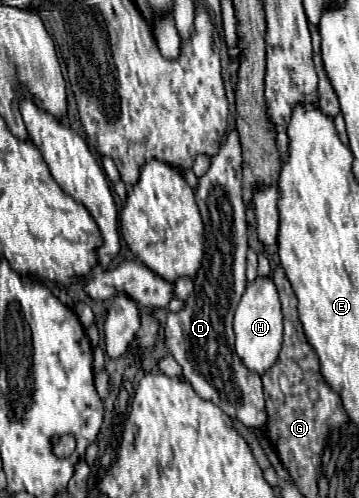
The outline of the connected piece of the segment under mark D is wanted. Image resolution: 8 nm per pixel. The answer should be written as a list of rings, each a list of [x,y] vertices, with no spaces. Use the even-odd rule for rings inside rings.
[[[237,128],[227,134],[227,142],[221,146],[219,154],[213,156],[211,168],[203,178],[197,178],[193,170],[185,172],[185,180],[191,188],[197,188],[199,182],[197,202],[205,224],[205,258],[195,278],[195,292],[185,302],[181,312],[167,316],[165,340],[169,352],[183,368],[183,376],[201,398],[213,402],[231,418],[241,420],[245,426],[253,428],[255,434],[263,434],[267,410],[261,376],[245,368],[233,346],[233,314],[247,286],[247,222],[241,178],[241,142]]]

